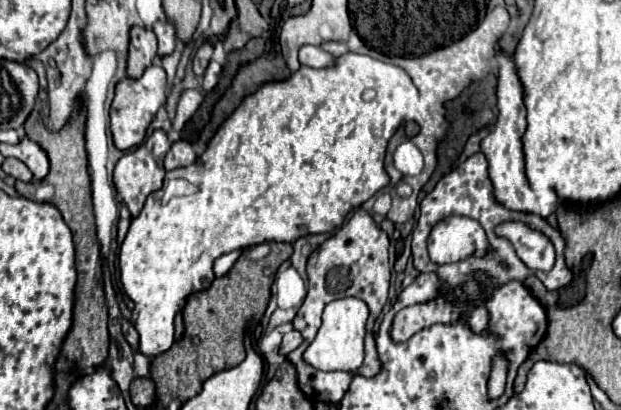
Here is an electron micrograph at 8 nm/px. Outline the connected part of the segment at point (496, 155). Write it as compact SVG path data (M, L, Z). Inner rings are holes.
M497 45L497 61L499 61L499 85L497 85L497 99L499 99L499 119L493 131L481 141L481 151L489 161L489 177L495 187L497 201L501 201L509 209L517 211L531 211L541 217L549 217L557 209L557 195L552 189L533 190L529 187L525 175L525 155L523 155L523 135L527 129L527 109L525 109L525 87L517 75L515 57L509 51L501 51Z

